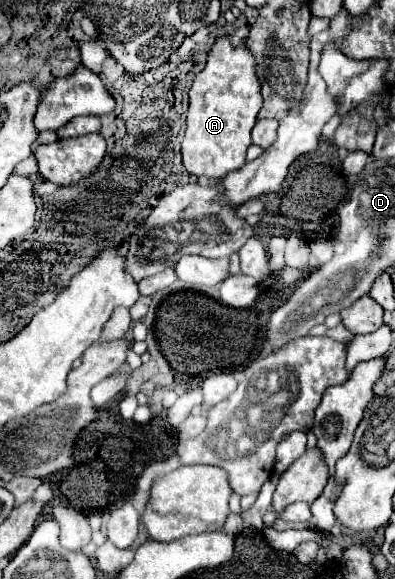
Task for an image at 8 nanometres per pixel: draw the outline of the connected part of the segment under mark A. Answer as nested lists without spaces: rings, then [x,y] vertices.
[[[229,37],[217,39],[213,45],[205,69],[195,77],[193,87],[189,91],[189,111],[187,111],[187,131],[181,145],[183,153],[183,167],[189,175],[195,177],[207,177],[207,179],[221,179],[231,171],[237,171],[245,165],[245,153],[251,145],[251,129],[257,121],[257,113],[261,109],[261,87],[255,73],[255,57],[249,53],[249,49],[239,45],[233,49]]]

